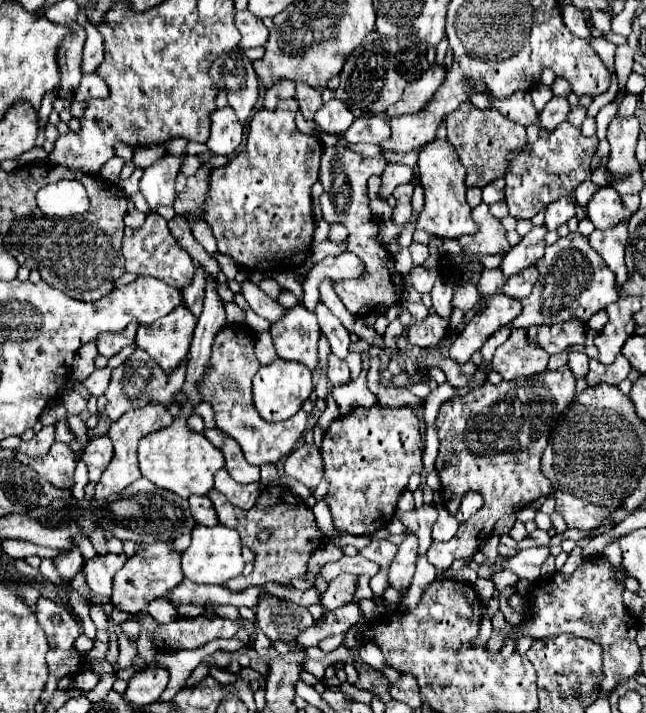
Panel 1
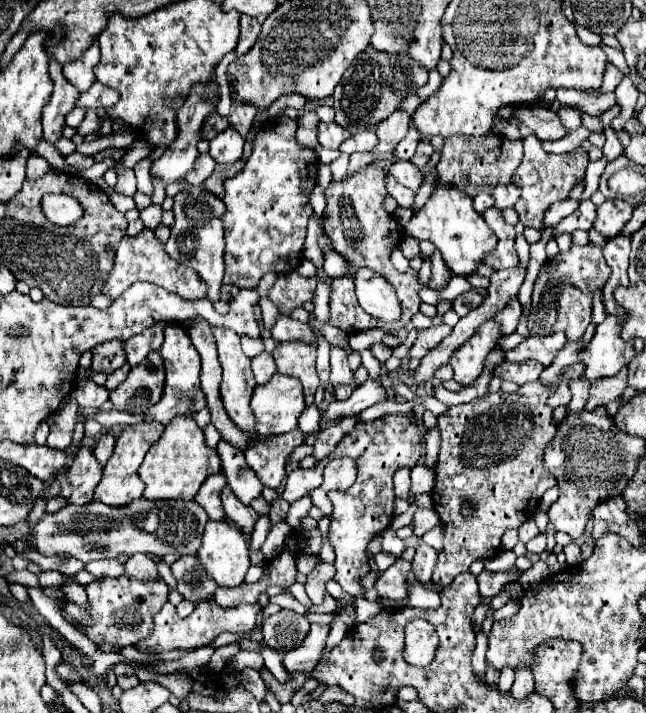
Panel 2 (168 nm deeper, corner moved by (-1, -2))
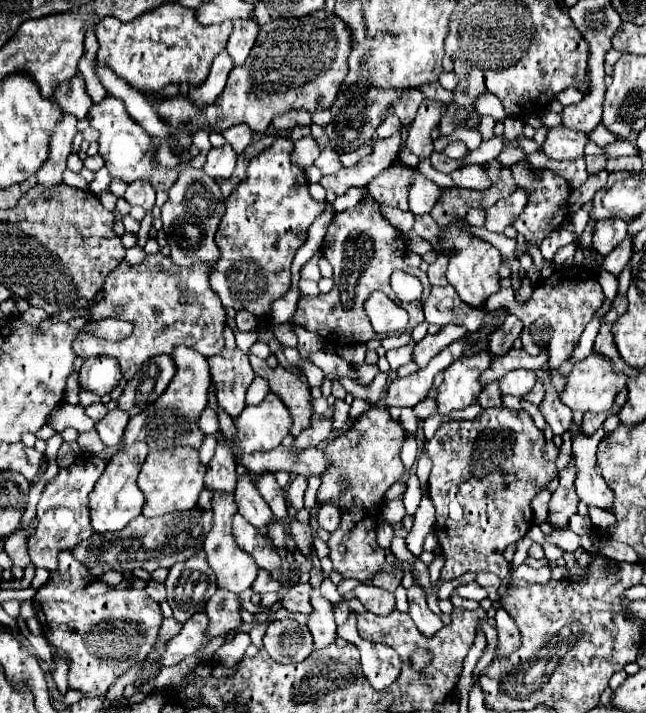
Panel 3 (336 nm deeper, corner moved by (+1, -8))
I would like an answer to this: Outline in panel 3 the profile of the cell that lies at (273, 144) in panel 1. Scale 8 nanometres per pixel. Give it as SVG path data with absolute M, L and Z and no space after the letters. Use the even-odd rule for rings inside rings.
M277 135L271 147L249 161L247 177L225 201L227 211L215 235L221 259L211 271L211 287L225 307L233 307L235 311L245 307L261 319L269 315L271 301L289 291L295 251L307 239L309 225L323 211L323 203L317 203L307 191L305 171L291 163L291 151L291 137Z

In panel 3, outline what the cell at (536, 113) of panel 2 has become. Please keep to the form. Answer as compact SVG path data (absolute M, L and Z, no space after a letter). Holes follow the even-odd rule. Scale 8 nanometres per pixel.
M565 125L551 127L547 131L547 139L543 141L543 153L549 159L577 159L583 157L583 147L587 143L587 135L567 129Z

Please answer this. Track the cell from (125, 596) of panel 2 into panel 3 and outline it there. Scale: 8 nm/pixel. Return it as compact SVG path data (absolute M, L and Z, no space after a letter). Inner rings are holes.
M71 551L59 553L59 569L35 593L33 605L43 625L43 635L51 645L61 649L69 661L69 685L87 697L105 695L111 683L131 665L143 661L153 649L163 613L143 589L115 589L105 595L91 597L83 589L91 581L87 567L79 563Z

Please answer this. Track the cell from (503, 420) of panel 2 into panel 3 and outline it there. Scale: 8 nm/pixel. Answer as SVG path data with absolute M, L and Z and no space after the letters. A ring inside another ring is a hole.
M487 407L471 421L441 425L425 451L433 459L429 499L437 509L435 535L447 557L439 585L467 571L489 571L505 579L509 563L501 555L507 545L523 539L533 525L533 497L557 477L555 461L545 461L547 439L525 411Z

